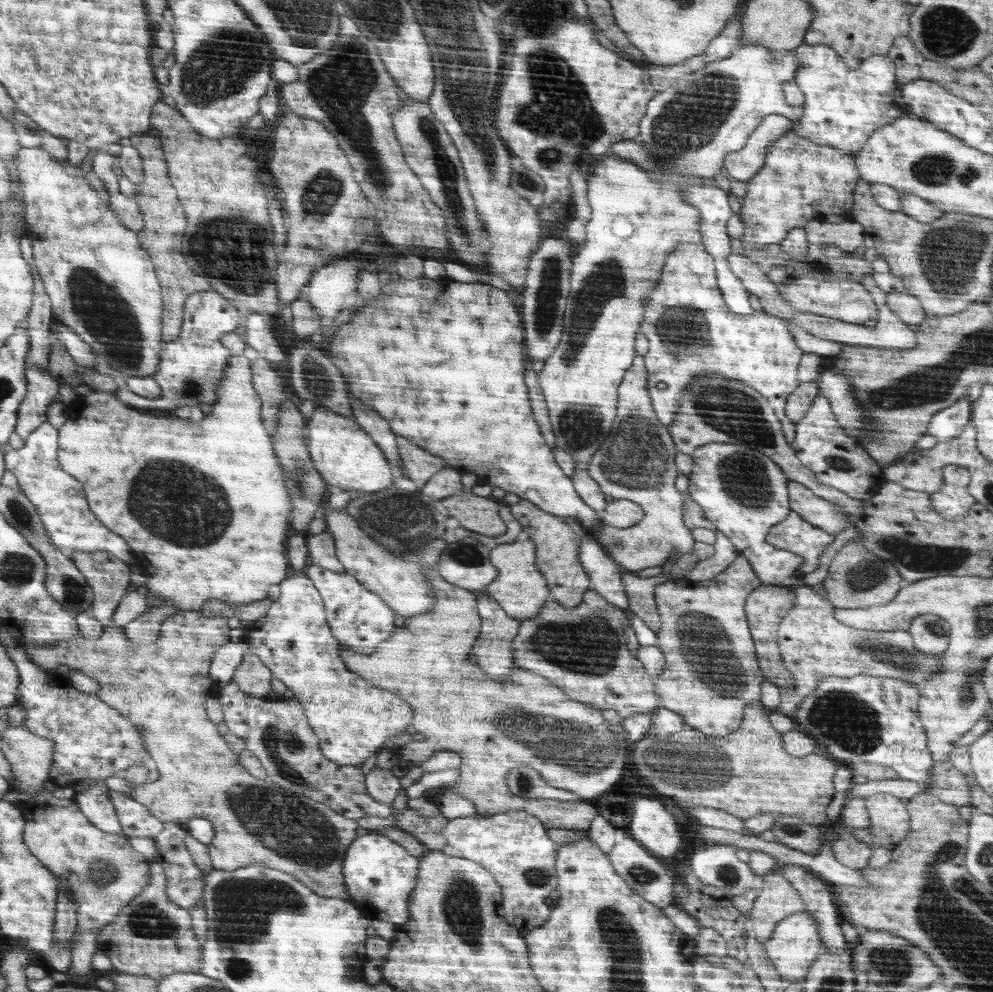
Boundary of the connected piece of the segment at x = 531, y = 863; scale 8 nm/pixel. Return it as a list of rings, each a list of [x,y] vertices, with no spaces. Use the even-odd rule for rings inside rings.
[[[509,811],[491,816],[474,816],[471,818],[450,819],[443,831],[448,843],[441,851],[446,855],[472,860],[481,864],[500,886],[503,897],[503,911],[506,920],[519,931],[529,932],[532,928],[540,927],[549,920],[550,908],[544,904],[544,898],[557,888],[557,852],[559,845],[546,836],[546,828],[532,813]]]

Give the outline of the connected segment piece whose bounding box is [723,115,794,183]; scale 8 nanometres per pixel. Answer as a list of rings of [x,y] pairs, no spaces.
[[[766,115],[742,150],[730,152],[725,159],[723,173],[728,178],[747,182],[765,166],[765,154],[769,146],[778,142],[794,124],[782,115]]]

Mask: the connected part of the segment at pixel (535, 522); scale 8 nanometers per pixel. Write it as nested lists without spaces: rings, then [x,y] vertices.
[[[520,499],[516,504],[511,504],[510,508],[513,508],[514,516],[522,524],[525,537],[535,544],[538,568],[551,586],[551,593],[554,593],[552,600],[567,609],[578,606],[588,588],[589,574],[579,559],[579,548],[583,542],[580,538],[584,536],[584,530],[580,530],[580,534],[574,534],[574,530],[566,522],[562,522],[552,513],[548,514],[529,500]]]

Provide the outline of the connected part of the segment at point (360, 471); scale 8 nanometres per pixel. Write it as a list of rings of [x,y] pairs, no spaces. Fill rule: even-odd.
[[[318,406],[307,418],[307,449],[318,473],[328,486],[357,494],[375,493],[392,486],[392,472],[386,455],[365,429],[352,418],[338,416]]]

